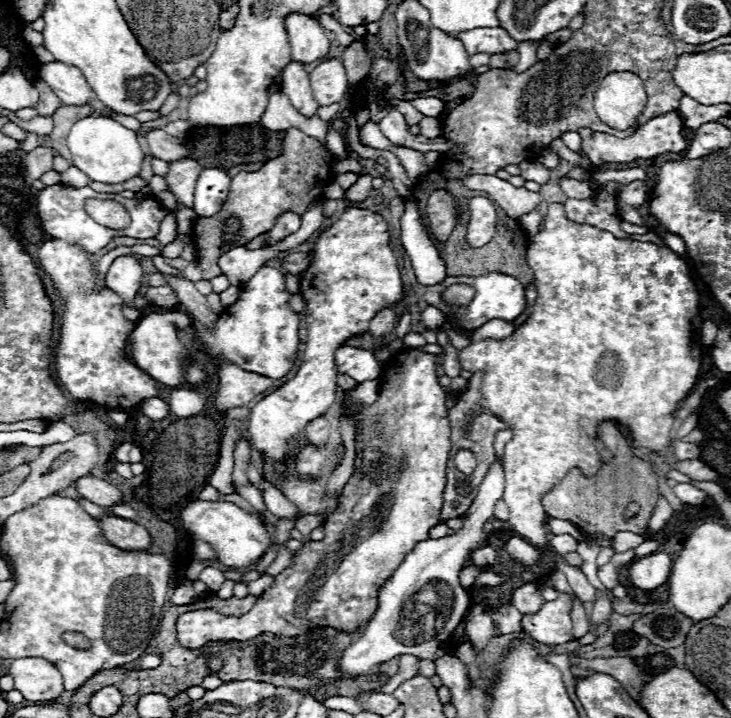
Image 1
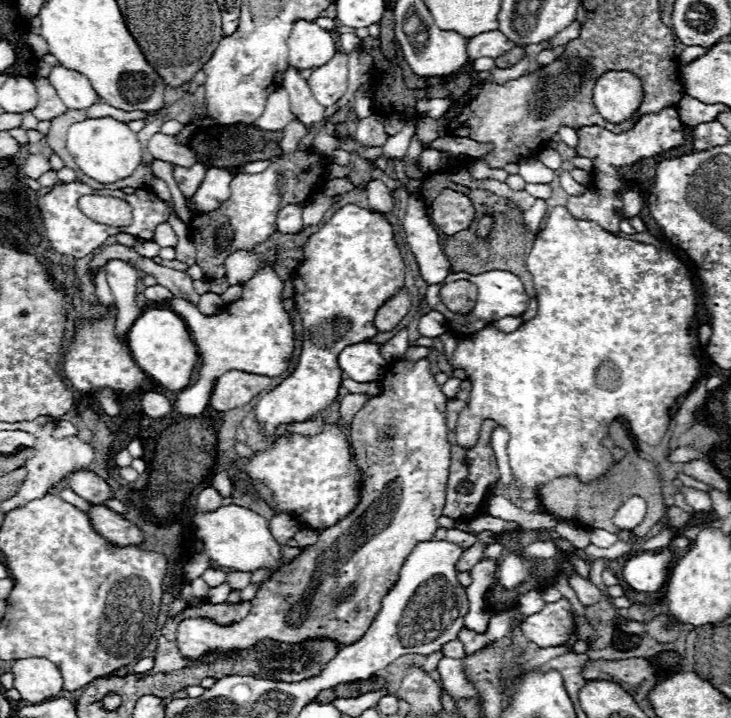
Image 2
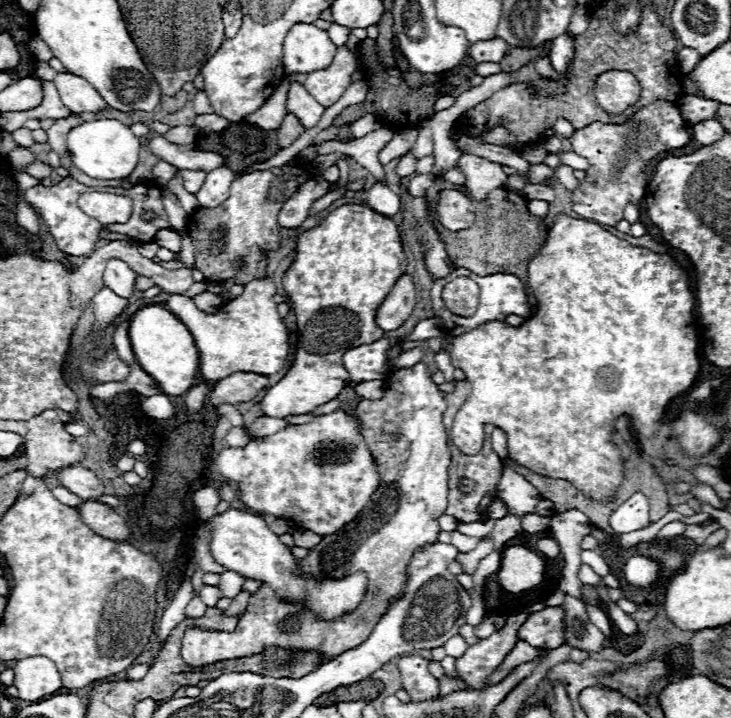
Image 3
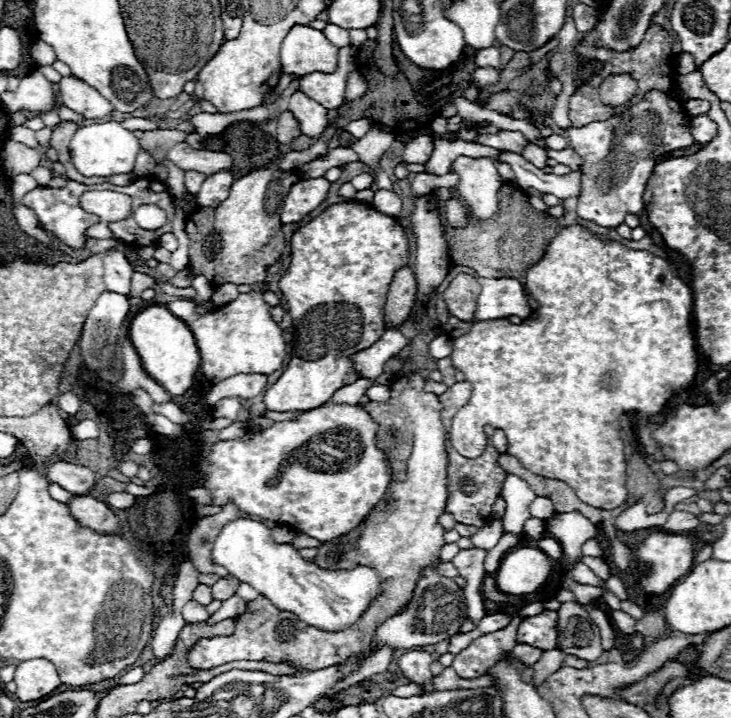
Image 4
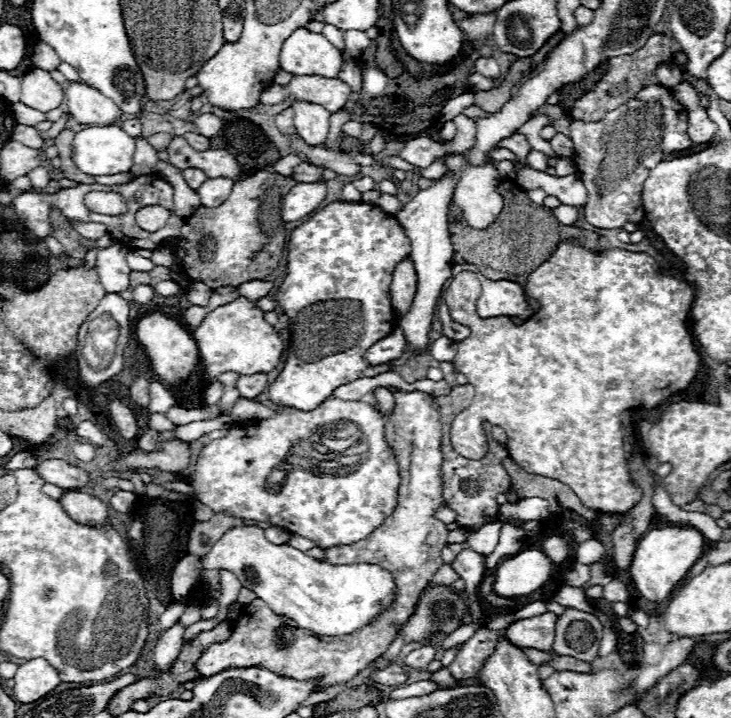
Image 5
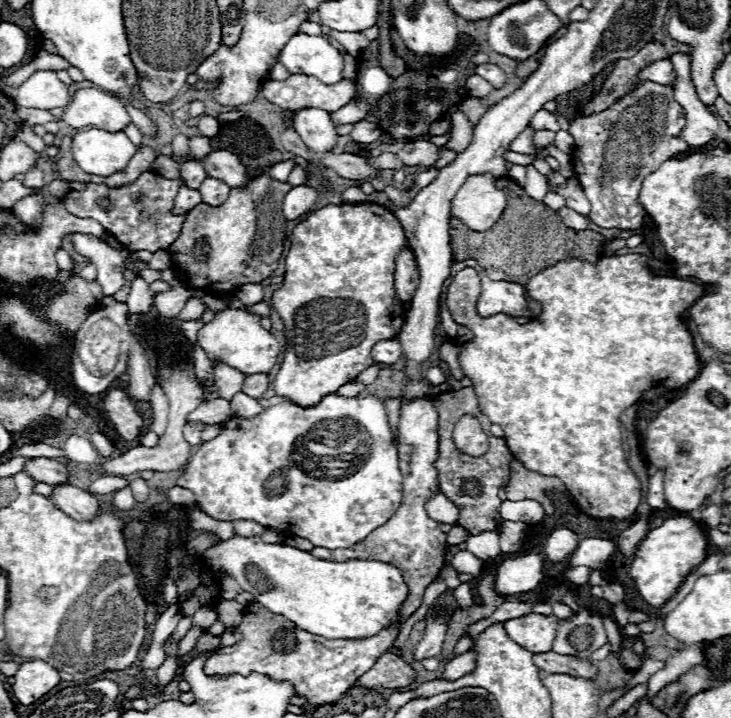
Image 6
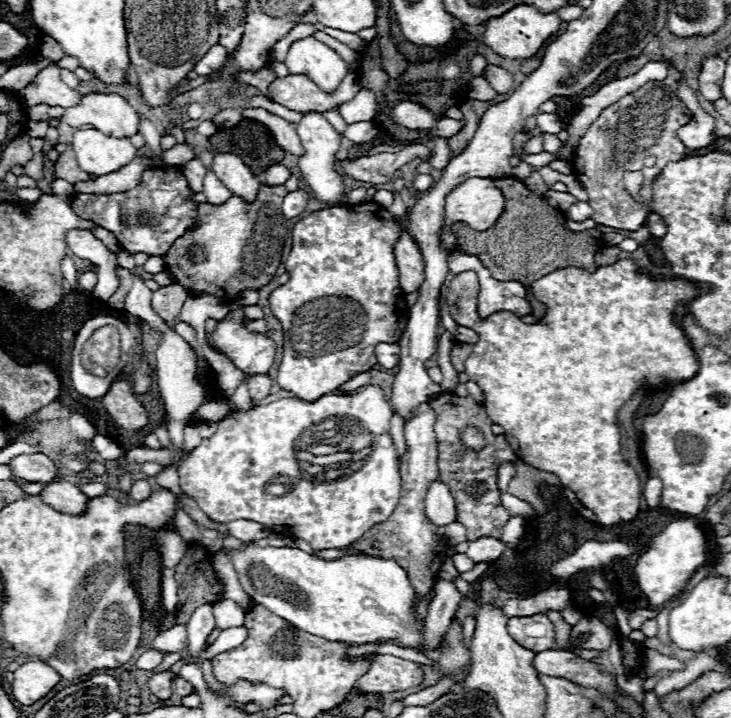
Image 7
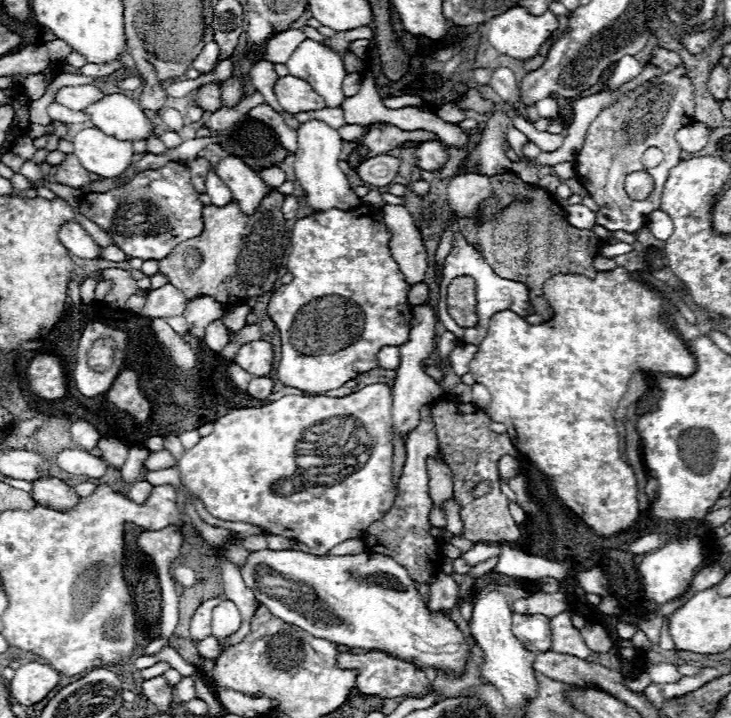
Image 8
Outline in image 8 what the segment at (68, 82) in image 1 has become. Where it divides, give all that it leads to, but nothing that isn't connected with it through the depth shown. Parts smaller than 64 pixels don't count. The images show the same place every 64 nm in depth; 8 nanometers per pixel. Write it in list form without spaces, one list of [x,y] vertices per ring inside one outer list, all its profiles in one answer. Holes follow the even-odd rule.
[[[108,94],[102,100],[86,106],[82,112],[90,116],[90,122],[98,130],[118,140],[132,142],[146,138],[152,130],[152,122],[144,116],[140,106],[122,94]]]

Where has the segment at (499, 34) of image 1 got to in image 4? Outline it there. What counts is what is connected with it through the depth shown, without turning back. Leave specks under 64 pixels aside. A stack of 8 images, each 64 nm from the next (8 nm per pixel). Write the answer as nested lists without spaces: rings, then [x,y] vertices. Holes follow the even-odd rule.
[[[490,46],[490,48],[480,48],[476,50],[476,66],[500,66],[500,48]]]

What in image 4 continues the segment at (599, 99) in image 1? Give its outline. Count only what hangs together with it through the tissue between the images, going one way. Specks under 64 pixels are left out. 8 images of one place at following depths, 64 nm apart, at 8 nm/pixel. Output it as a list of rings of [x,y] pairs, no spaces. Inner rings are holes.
[[[612,74],[600,84],[598,96],[606,106],[618,108],[628,104],[634,98],[636,90],[638,90],[638,84],[630,74]]]

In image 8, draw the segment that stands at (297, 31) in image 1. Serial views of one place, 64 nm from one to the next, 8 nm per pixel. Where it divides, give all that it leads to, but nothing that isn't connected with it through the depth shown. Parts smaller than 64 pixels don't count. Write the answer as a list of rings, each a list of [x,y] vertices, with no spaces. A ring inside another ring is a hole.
[[[306,38],[292,52],[286,66],[292,76],[308,80],[314,90],[324,96],[330,108],[342,104],[342,80],[348,72],[342,64],[342,58],[328,46]]]

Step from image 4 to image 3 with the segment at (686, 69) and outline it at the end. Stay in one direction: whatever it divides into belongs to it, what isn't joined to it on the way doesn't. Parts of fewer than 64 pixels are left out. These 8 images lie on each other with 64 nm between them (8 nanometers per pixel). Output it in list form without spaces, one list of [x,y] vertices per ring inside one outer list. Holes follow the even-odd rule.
[[[685,47],[677,53],[677,60],[683,74],[691,72],[700,60],[697,50]]]

